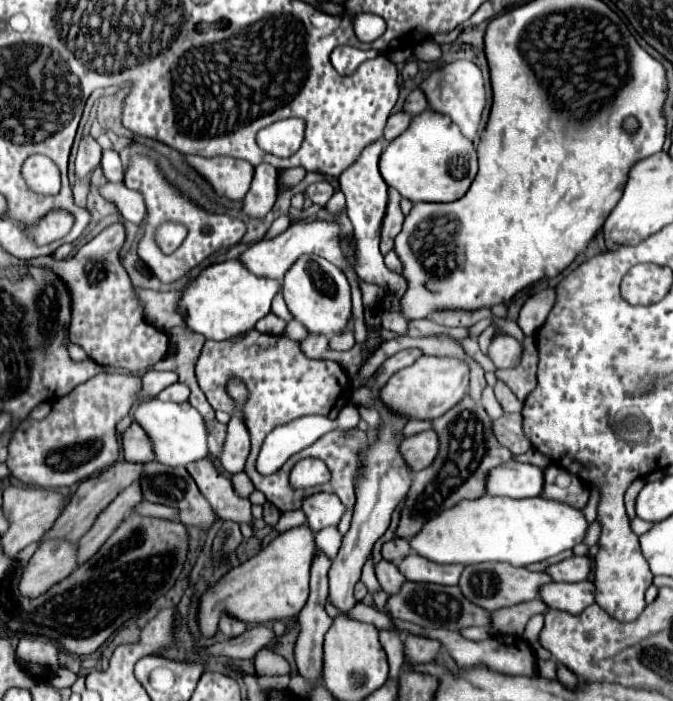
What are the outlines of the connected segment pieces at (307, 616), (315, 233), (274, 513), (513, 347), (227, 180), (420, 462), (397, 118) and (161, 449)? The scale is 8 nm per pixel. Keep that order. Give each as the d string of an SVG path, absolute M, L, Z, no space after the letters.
M319 550L317 552L317 562L313 562L313 574L311 574L311 596L305 604L305 610L299 612L299 624L301 624L301 632L295 644L295 662L299 668L299 674L303 678L307 678L309 682L317 682L321 678L321 664L323 664L323 638L327 634L327 630L333 626L333 618L327 616L325 612L325 602L327 602L327 572L329 572L329 558Z
M301 220L301 222L295 222L283 234L279 234L275 238L269 238L269 240L261 240L261 242L249 246L241 254L241 262L247 262L249 270L253 270L253 274L261 274L261 276L267 276L267 278L279 278L279 280L283 280L283 276L293 266L293 262L299 256L303 256L303 254L317 254L317 256L329 260L331 264L335 264L347 276L347 280L351 284L354 337L357 343L365 342L367 339L367 330L364 323L364 305L361 288L359 288L359 278L353 272L353 266L351 266L351 262L347 258L347 252L345 252L345 236L343 236L341 224L337 220L313 220L313 222Z
M269 502L263 504L263 520L265 520L269 526L275 526L277 520L279 520L279 516L281 516L281 512L279 512L273 504L269 504Z
M495 334L489 344L489 358L497 368L515 368L521 362L523 342L509 334Z
M185 156L187 162L197 168L213 188L231 198L241 200L251 184L251 164L245 160L233 158L201 158L201 156Z
M435 430L419 432L401 442L401 454L405 454L405 460L409 462L409 468L413 472L431 466L433 460L437 458L437 452L439 452L439 436Z
M395 112L395 114L391 114L389 116L389 122L387 122L387 126L385 126L385 134L383 134L383 138L387 140L387 142L391 142L393 138L397 138L397 136L401 136L405 130L407 130L407 126L411 124L411 114L407 114L407 112Z
M157 398L143 400L137 406L135 418L143 426L143 430L149 434L155 446L157 462L165 466L187 466L191 462L197 462L209 456L209 448L207 448L209 432L205 428L201 414L189 402L175 404L175 402L161 402Z

